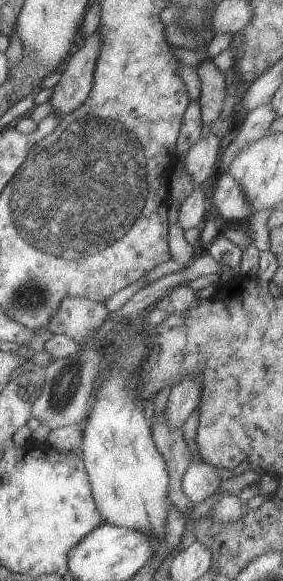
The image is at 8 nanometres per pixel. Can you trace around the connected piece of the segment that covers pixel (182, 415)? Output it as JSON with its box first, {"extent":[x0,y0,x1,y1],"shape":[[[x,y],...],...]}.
{"extent":[165,378,201,430],"shape":[[[184,378],[171,387],[165,408],[165,421],[173,430],[186,423],[190,413],[198,408],[201,394],[201,384],[197,378]]]}

